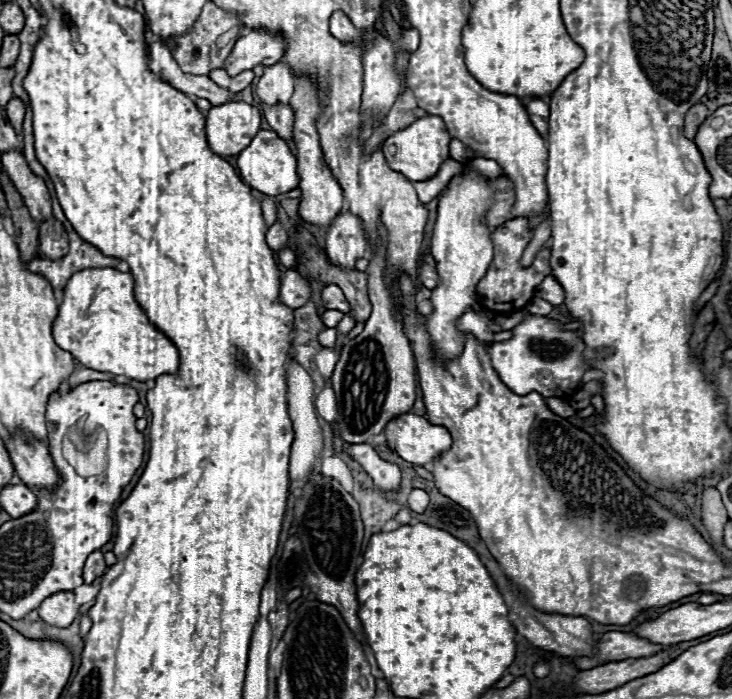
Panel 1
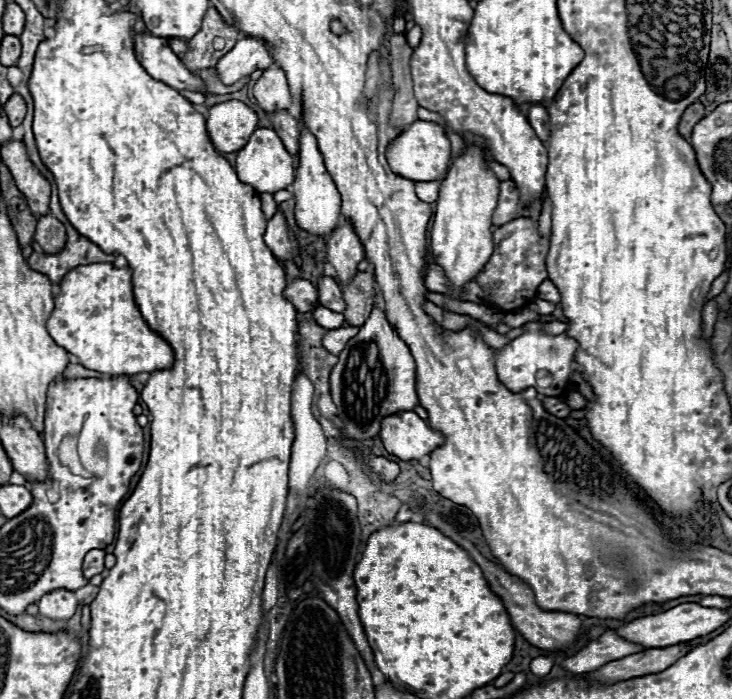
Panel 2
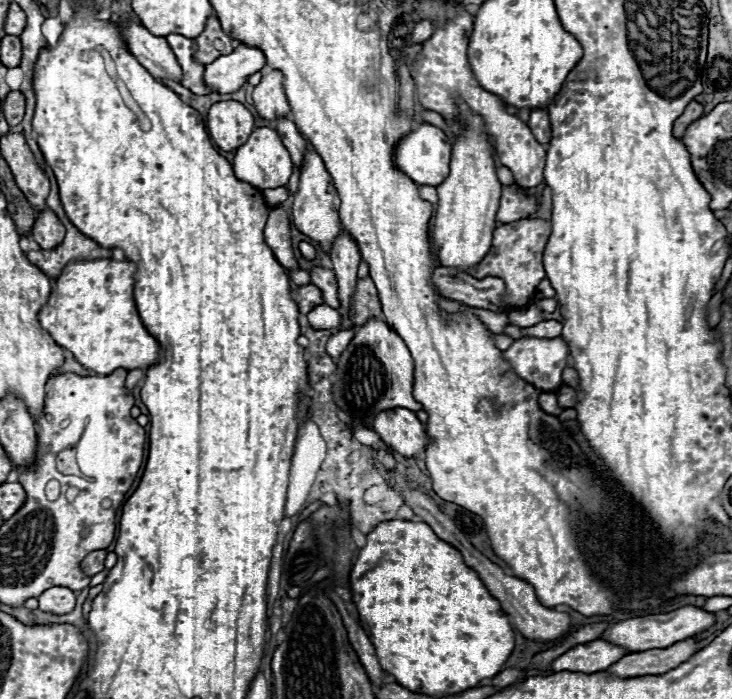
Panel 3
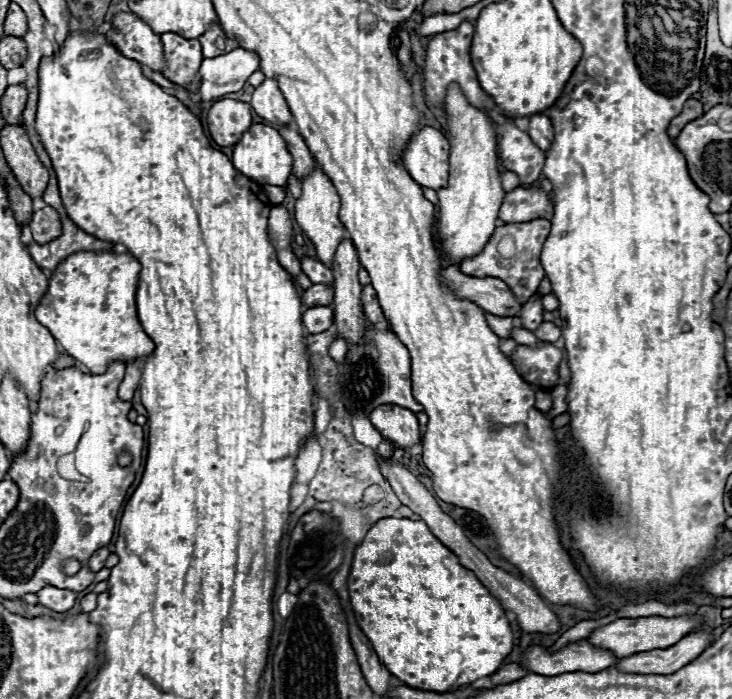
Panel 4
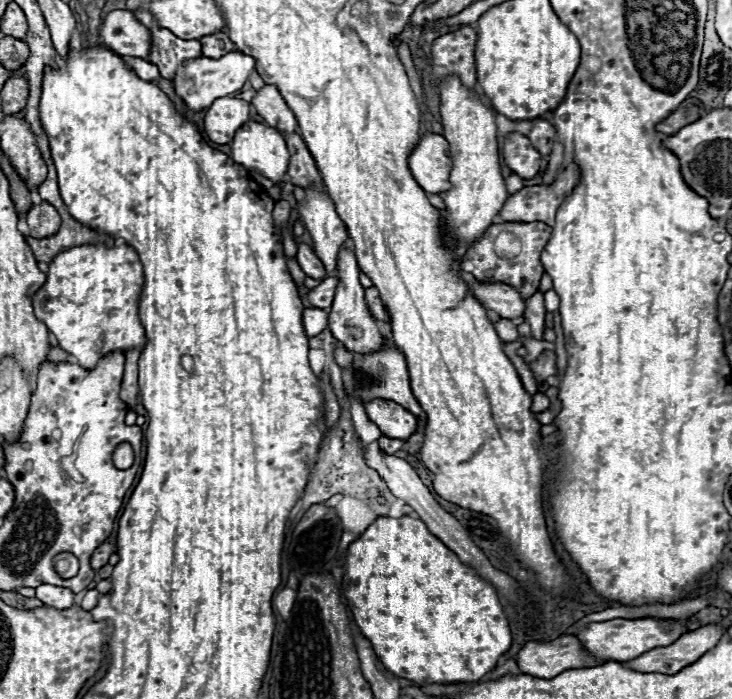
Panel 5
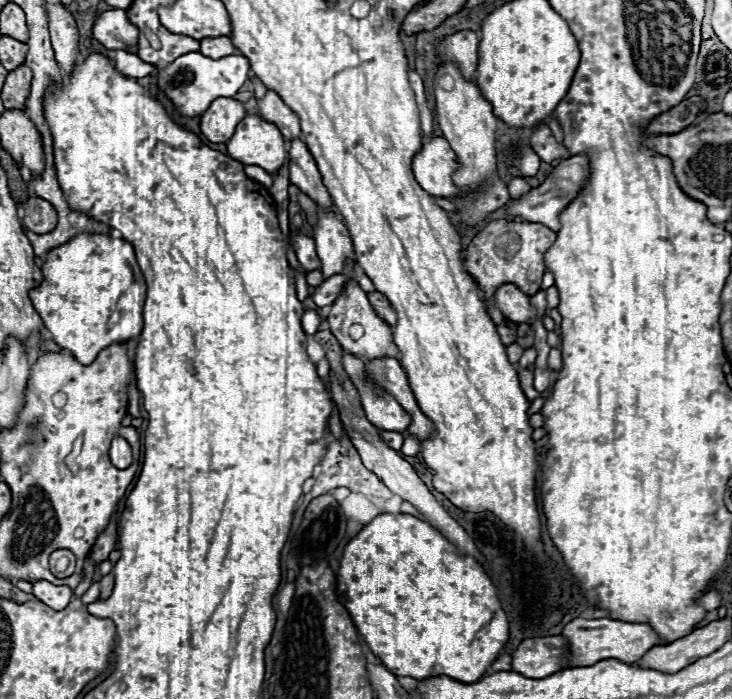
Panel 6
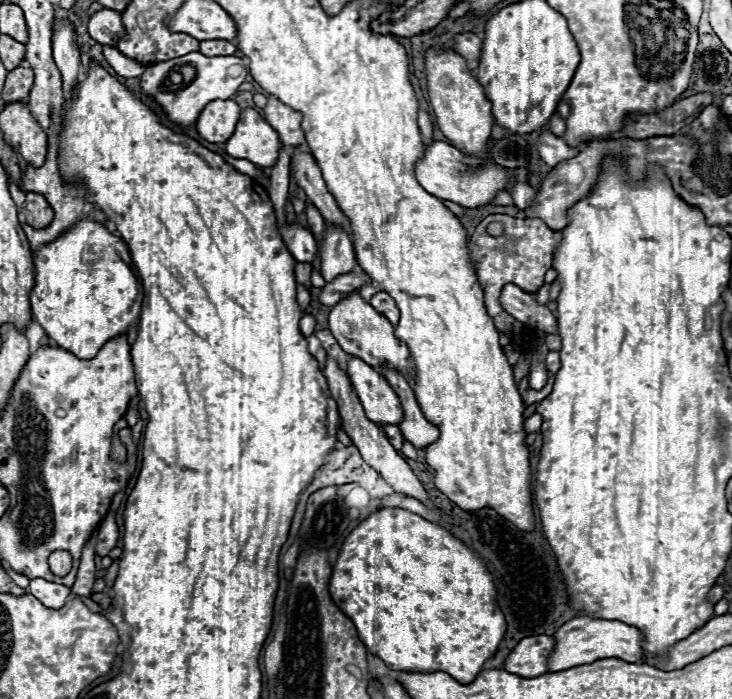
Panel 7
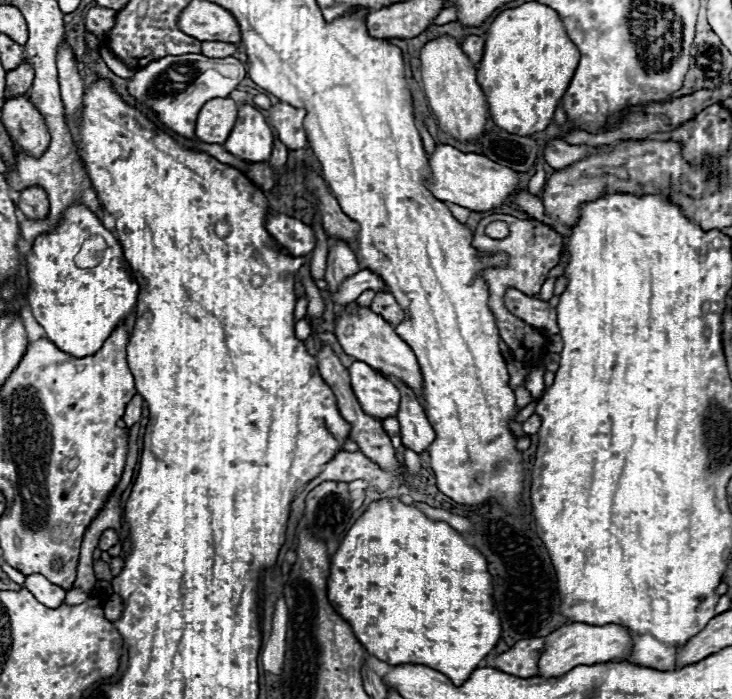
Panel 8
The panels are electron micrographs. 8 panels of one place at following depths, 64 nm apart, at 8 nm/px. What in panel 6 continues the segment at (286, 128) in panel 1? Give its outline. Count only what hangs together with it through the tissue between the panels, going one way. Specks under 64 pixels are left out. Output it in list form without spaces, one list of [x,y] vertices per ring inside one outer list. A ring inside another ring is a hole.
[[[298,138],[290,140],[288,144],[290,144],[290,150],[288,150],[288,154],[290,154],[290,162],[288,162],[290,182],[294,186],[298,186],[302,192],[306,192],[320,206],[334,210],[332,198],[330,198],[330,194],[326,192],[326,188],[322,184],[322,176],[316,168],[316,162],[314,162],[312,154],[308,152],[306,144]]]

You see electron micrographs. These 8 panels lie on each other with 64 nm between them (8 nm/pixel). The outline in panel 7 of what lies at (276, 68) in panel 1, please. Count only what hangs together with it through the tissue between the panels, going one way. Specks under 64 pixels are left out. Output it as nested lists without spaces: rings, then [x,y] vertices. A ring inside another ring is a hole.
[[[268,96],[268,104],[264,106],[264,118],[268,124],[280,134],[284,146],[298,146],[304,144],[304,132],[300,128],[302,114],[292,110],[290,106],[282,104],[276,96]]]

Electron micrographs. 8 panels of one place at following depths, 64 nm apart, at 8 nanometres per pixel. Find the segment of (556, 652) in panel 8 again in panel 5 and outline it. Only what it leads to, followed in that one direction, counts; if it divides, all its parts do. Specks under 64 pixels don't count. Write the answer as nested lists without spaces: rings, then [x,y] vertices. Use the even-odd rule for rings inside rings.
[[[614,618],[614,620],[608,620],[608,622],[588,624],[586,628],[582,628],[576,634],[576,638],[596,658],[626,662],[626,660],[632,660],[632,658],[636,658],[636,656],[640,656],[640,654],[644,654],[644,652],[648,652],[652,648],[674,644],[684,632],[688,632],[686,624],[680,624],[676,620],[656,620],[656,618],[626,620],[626,618]]]

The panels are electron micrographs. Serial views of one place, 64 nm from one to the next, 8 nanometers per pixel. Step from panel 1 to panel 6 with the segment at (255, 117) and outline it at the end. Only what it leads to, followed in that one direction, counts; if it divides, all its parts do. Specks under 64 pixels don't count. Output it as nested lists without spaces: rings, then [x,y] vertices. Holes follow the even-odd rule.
[[[216,98],[210,108],[202,114],[202,134],[210,142],[228,142],[240,124],[244,120],[246,108],[240,100],[234,98]]]

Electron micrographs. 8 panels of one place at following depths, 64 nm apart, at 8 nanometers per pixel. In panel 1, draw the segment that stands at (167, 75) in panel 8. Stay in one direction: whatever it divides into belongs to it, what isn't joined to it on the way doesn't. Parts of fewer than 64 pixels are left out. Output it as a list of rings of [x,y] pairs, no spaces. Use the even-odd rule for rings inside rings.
[[[250,30],[246,36],[238,38],[226,62],[226,72],[230,76],[236,76],[242,70],[252,70],[258,62],[264,66],[272,66],[284,56],[284,50],[286,50],[284,34],[268,30]]]

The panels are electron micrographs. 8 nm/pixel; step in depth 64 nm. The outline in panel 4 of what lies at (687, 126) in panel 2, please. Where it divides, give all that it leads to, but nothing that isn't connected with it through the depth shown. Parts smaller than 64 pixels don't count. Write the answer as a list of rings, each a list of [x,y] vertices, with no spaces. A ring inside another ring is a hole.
[[[690,98],[690,100],[684,104],[684,110],[682,110],[682,112],[680,112],[672,122],[670,122],[670,128],[668,128],[670,138],[676,138],[676,136],[680,134],[680,130],[682,130],[688,122],[700,118],[702,114],[704,114],[702,104],[700,104],[698,100],[694,100],[694,98]]]

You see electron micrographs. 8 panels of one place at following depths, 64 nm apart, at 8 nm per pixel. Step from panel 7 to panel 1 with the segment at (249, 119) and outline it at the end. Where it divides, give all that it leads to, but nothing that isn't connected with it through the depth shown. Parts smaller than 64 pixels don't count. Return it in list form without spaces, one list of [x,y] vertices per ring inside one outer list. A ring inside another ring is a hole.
[[[260,130],[248,148],[244,148],[238,156],[238,170],[242,180],[262,192],[264,196],[278,196],[290,192],[300,184],[300,176],[296,172],[296,158],[284,138],[280,138],[272,130]]]

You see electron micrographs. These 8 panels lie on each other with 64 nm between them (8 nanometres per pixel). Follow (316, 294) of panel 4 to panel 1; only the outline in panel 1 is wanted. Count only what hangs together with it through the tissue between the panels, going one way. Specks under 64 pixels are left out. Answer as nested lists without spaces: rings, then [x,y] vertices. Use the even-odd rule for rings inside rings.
[[[286,270],[282,274],[278,300],[288,308],[300,308],[310,300],[310,284],[296,270]]]

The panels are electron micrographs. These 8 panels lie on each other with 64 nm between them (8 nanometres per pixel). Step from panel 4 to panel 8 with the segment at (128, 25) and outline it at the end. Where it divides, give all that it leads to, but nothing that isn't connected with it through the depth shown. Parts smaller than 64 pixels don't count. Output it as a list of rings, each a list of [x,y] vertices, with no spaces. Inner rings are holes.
[[[90,8],[90,12],[86,14],[86,30],[96,34],[98,38],[106,38],[108,32],[114,28],[116,24],[116,12],[110,8]]]

